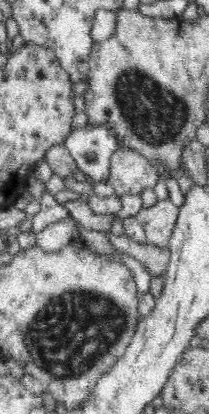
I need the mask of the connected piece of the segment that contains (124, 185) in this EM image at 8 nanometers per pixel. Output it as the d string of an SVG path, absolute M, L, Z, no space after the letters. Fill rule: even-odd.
M118 149L110 161L112 168L108 181L112 183L116 198L122 195L140 195L146 187L154 190L160 180L160 168L133 149Z

